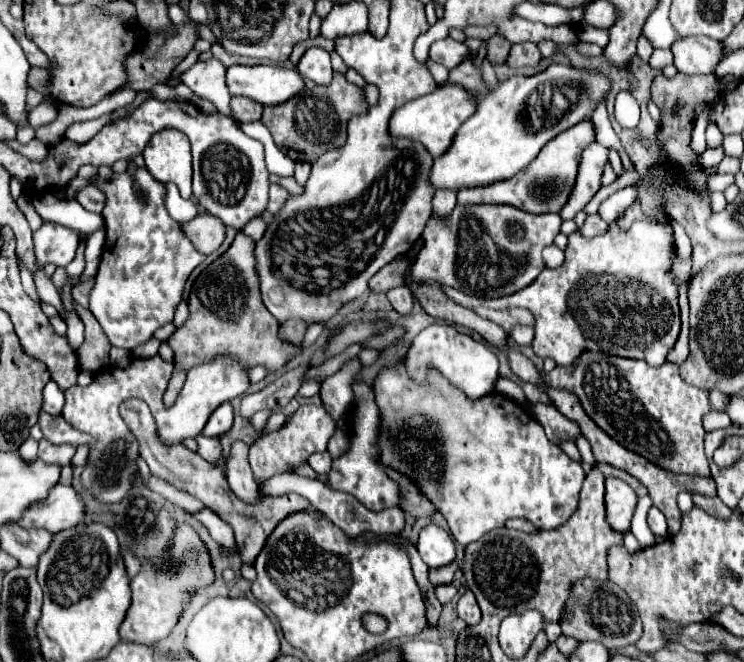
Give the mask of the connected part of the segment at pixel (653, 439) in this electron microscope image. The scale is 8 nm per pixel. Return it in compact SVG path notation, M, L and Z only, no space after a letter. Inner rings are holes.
M584 352L574 364L556 366L548 372L546 384L574 392L586 414L630 452L674 474L710 478L702 428L702 416L710 412L708 392L686 384L678 374L678 366L652 368L642 360Z

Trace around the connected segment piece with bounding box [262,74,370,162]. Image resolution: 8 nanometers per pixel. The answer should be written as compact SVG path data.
M334 74L334 80L328 86L314 86L310 90L302 90L284 104L266 106L262 124L270 130L276 146L286 156L294 158L294 162L316 162L320 154L344 146L348 120L352 116L366 114L368 108L364 90L350 84L344 74Z

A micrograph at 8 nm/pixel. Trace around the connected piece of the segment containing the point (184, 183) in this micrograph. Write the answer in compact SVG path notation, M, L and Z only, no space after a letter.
M162 130L154 134L144 150L144 162L156 180L176 184L182 198L192 198L190 142L182 132Z

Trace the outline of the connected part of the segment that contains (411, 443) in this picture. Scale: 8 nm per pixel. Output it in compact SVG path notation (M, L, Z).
M404 360L388 366L388 368L382 368L374 380L374 394L376 394L376 404L380 408L380 414L382 414L382 434L380 434L380 448L382 448L382 462L406 476L412 476L414 482L420 486L420 490L436 504L438 512L444 514L448 526L450 526L450 534L454 536L454 540L462 546L468 546L472 542L476 542L478 538L482 538L482 534L494 530L494 528L500 528L504 526L506 520L510 518L526 518L530 520L538 530L554 530L558 526L562 526L568 516L576 510L578 506L578 494L580 494L580 488L582 488L582 482L584 482L584 470L578 462L570 460L556 444L552 444L546 434L544 434L544 428L524 410L524 406L520 406L518 402L502 396L502 394L488 394L488 396L482 396L478 400L470 400L470 398L464 398L464 394L460 390L456 390L446 378L440 378L434 370L434 374L428 374L428 382L424 384L416 384L412 382L412 378L408 378L408 372L406 372L406 366L404 366Z

